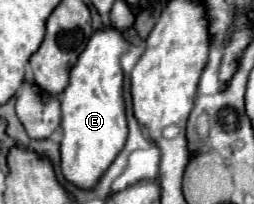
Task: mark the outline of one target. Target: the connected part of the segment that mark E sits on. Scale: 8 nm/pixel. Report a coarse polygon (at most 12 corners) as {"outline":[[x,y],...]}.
{"outline":[[103,26],[61,92],[63,176],[93,188],[127,140],[121,54]]}

